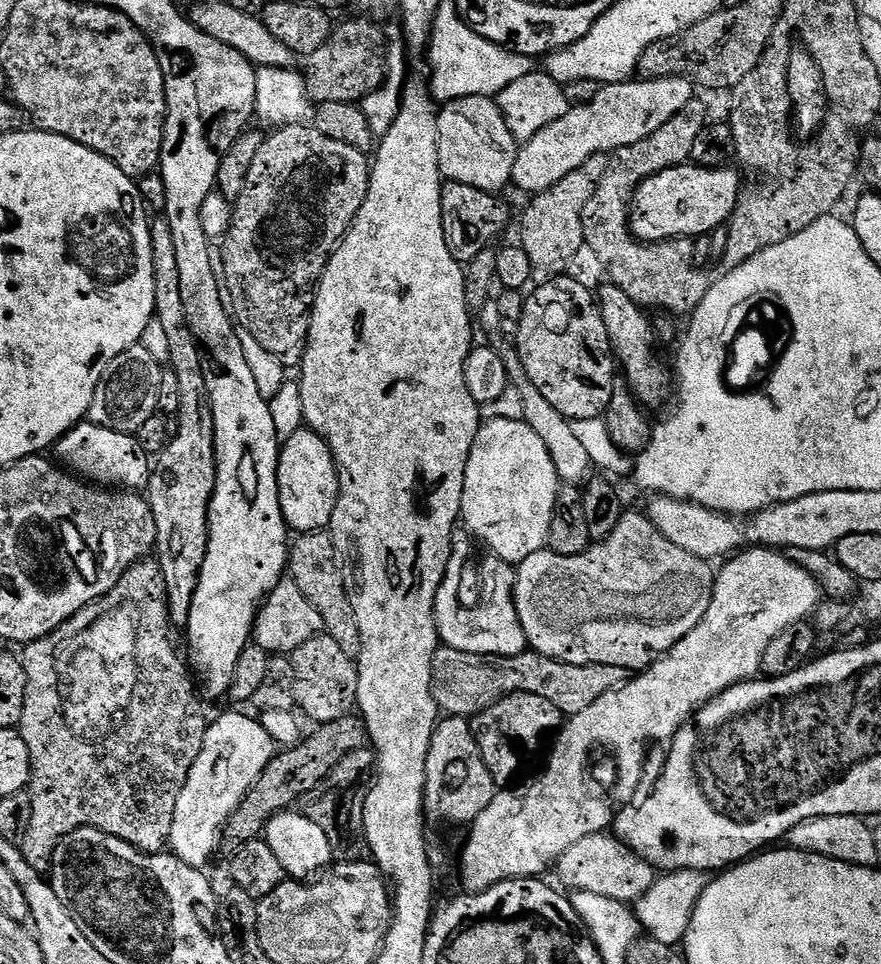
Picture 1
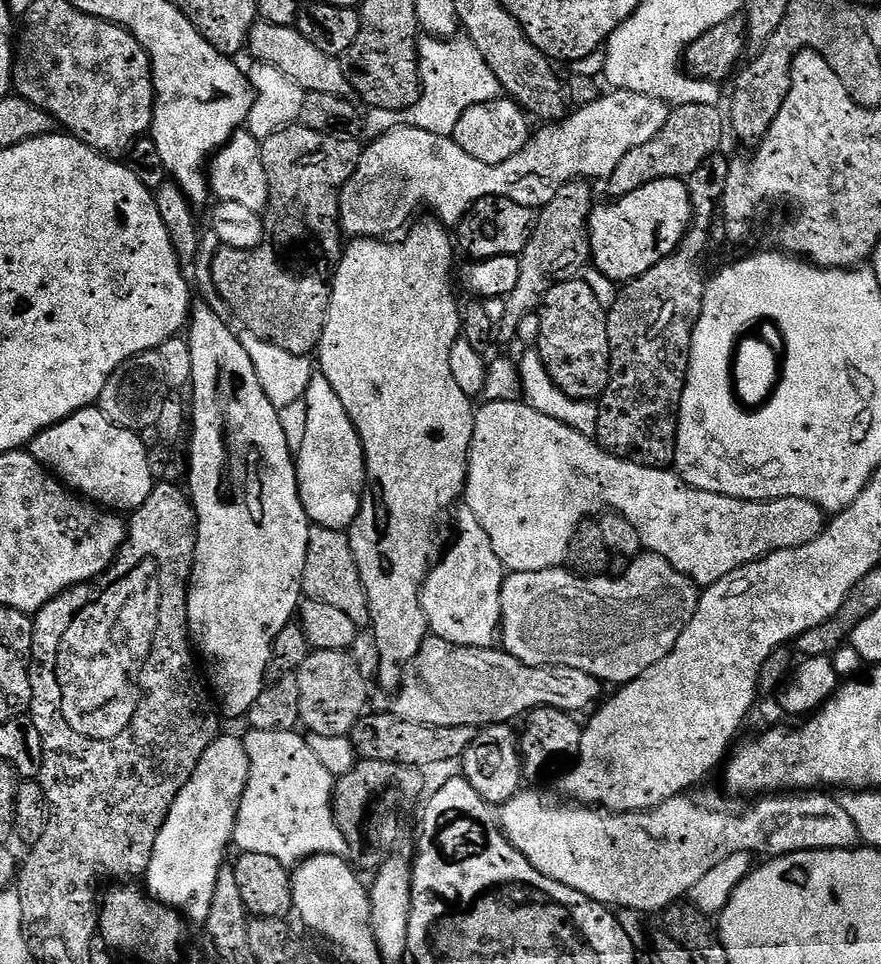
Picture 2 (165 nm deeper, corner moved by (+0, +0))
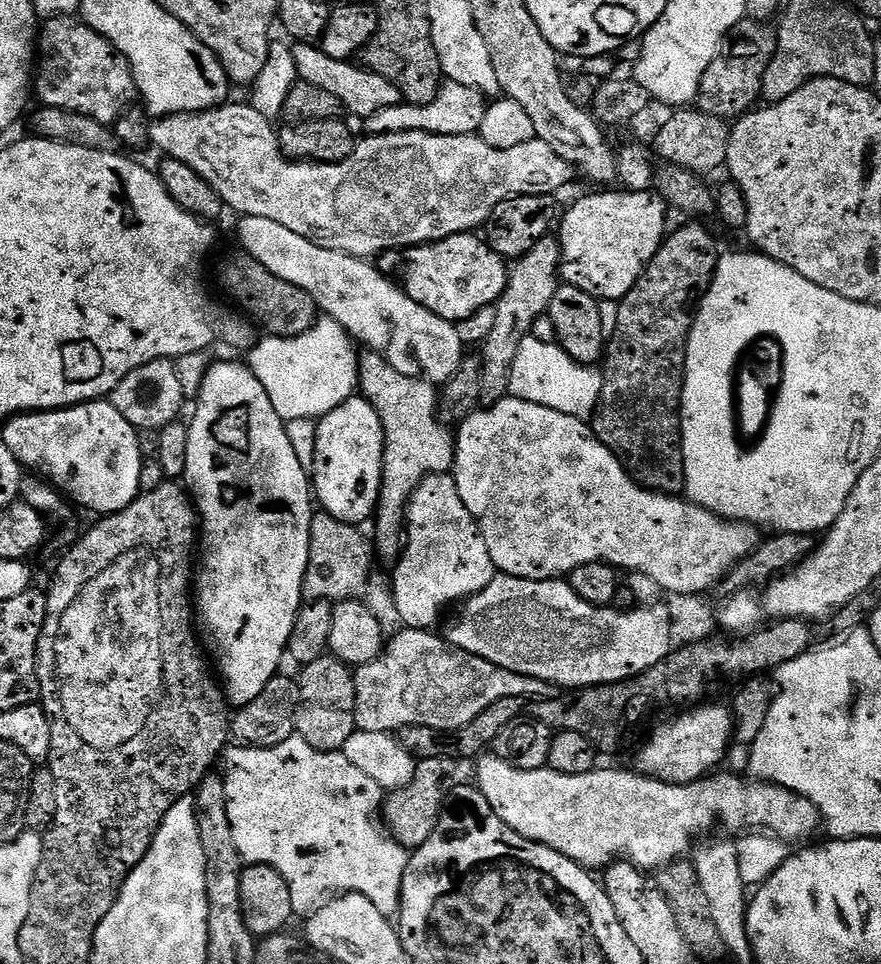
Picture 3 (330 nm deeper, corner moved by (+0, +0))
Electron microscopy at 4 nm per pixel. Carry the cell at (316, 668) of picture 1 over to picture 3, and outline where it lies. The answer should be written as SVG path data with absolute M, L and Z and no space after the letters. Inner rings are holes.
M324 658L307 665L301 672L304 673L298 676L300 701L296 711L296 732L319 752L340 752L344 743L357 731L352 713L356 705L353 669L341 660Z

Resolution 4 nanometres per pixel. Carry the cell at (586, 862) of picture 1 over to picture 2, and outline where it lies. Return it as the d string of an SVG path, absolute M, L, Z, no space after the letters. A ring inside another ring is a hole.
M524 790L503 805L502 828L509 842L543 876L563 884L565 888L586 894L589 901L613 904L616 910L631 910L636 914L659 913L668 905L683 901L714 866L739 851L751 854L761 852L761 857L771 858L791 852L855 848L861 843L854 818L850 818L843 803L839 799L835 800L832 794L821 794L816 790L808 790L803 794L784 794L779 798L765 794L745 803L740 798L700 791L670 798L662 806L651 808L648 812L609 814L592 806L577 806L572 802L555 804L544 796L535 796Z

